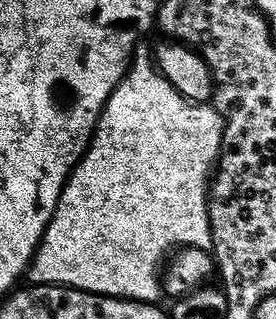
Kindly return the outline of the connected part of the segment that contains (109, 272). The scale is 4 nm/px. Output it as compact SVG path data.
M146 43L135 46L127 73L117 83L117 87L103 104L99 122L95 132L91 134L91 142L76 163L63 190L59 196L57 207L51 216L51 222L43 232L39 246L35 248L35 257L29 266L29 277L37 285L66 285L69 289L83 289L87 293L101 293L104 297L126 297L128 301L158 302L161 297L161 266L170 258L176 247L192 245L198 249L207 249L211 243L211 228L209 227L209 211L207 210L207 195L213 170L219 159L219 149L223 145L223 122L225 118L214 104L188 101L163 77L153 60L153 49Z

